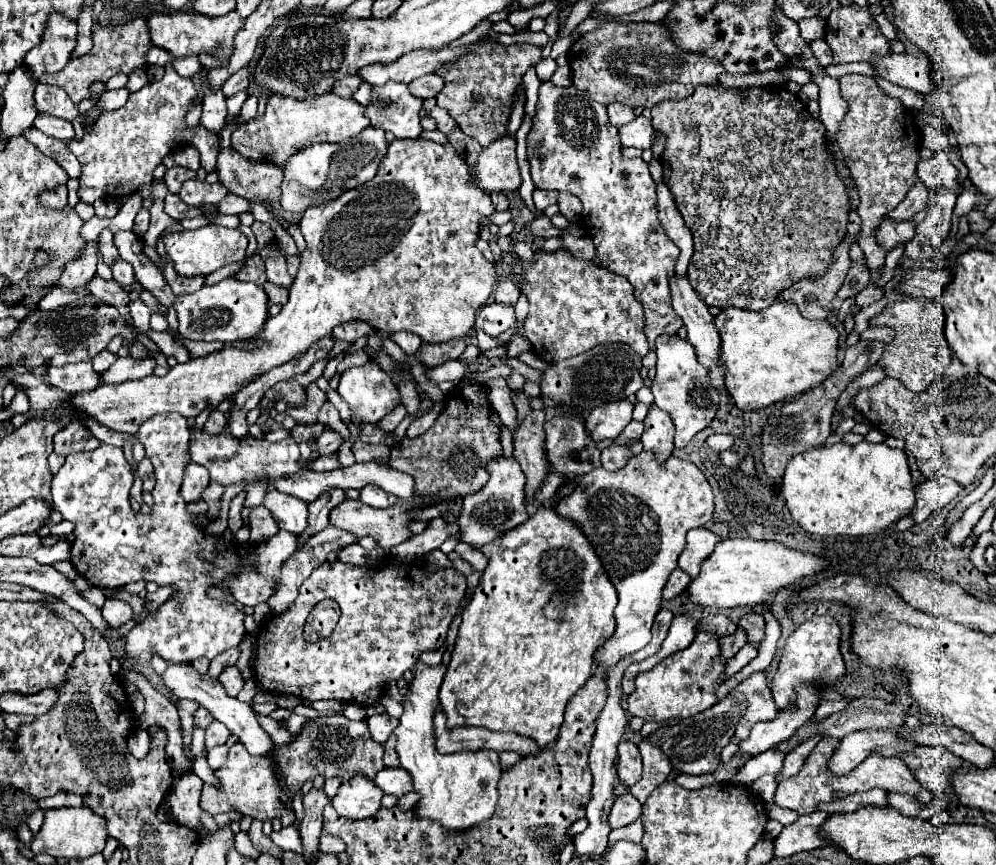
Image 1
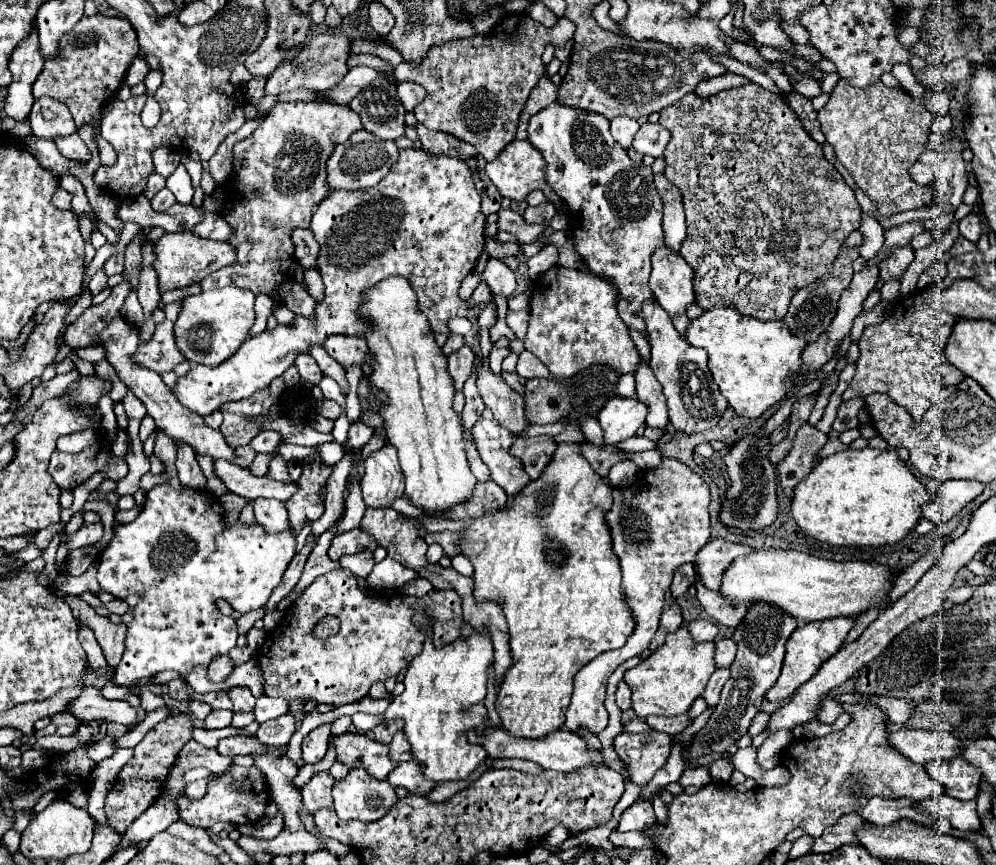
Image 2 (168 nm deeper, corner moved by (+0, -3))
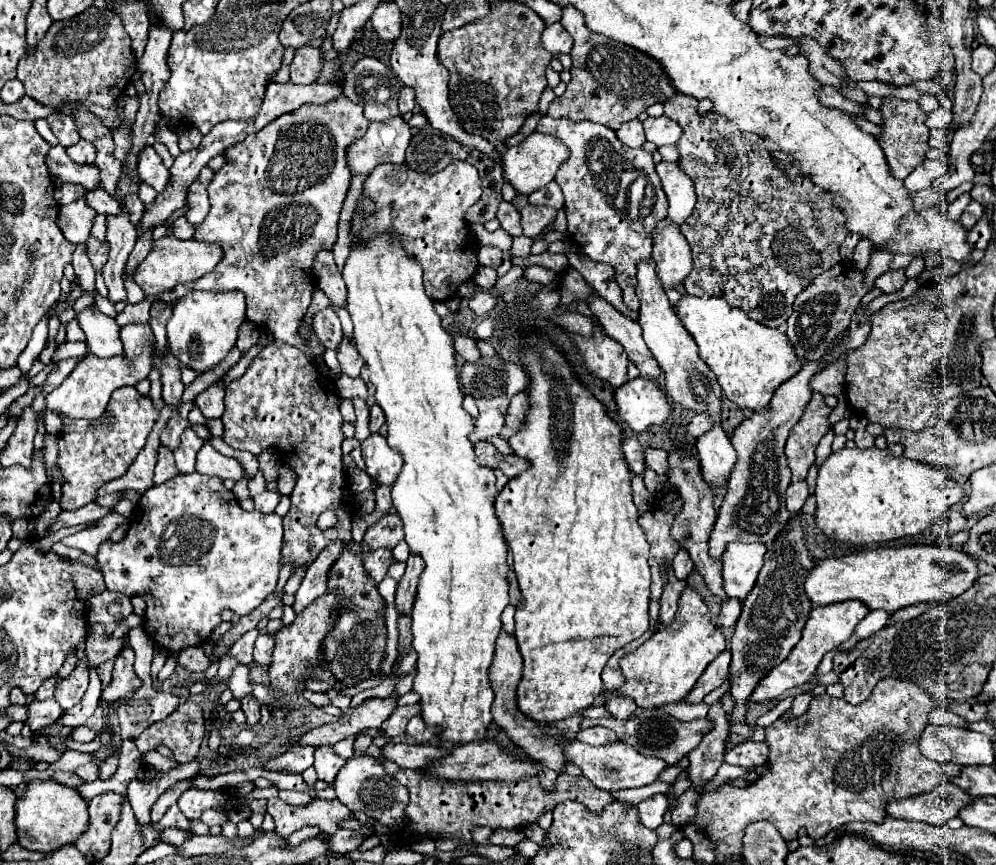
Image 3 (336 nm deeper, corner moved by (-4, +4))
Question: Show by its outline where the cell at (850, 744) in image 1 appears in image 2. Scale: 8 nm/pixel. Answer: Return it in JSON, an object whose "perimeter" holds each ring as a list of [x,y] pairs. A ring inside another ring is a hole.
{"perimeter":[[[898,730],[890,734],[890,744],[916,764],[932,760],[950,760],[960,756],[962,742],[952,732],[934,730]]]}

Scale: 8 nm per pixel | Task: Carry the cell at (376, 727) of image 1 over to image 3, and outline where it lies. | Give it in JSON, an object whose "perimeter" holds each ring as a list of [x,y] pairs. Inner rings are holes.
{"perimeter":[[[406,705],[406,707],[398,707],[384,723],[382,723],[382,731],[388,735],[388,737],[400,737],[400,735],[404,735],[404,731],[406,731],[406,723],[414,717],[414,715],[418,715],[420,713],[420,709],[416,709],[416,705]]]}

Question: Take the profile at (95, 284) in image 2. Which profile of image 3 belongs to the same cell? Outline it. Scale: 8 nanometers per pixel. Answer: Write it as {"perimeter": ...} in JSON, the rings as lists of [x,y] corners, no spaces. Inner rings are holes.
{"perimeter":[[[90,237],[88,239],[88,257],[92,261],[94,271],[100,273],[102,267],[106,265],[106,261],[108,261],[108,243],[100,243],[98,239]]]}

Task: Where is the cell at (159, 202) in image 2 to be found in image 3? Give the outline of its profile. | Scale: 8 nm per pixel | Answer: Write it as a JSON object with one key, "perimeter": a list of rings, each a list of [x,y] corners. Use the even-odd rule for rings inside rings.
{"perimeter":[[[150,227],[148,231],[144,231],[138,239],[136,239],[136,245],[128,257],[128,263],[126,263],[126,277],[134,277],[140,261],[144,261],[148,257],[148,253],[152,251],[152,231],[154,227]]]}

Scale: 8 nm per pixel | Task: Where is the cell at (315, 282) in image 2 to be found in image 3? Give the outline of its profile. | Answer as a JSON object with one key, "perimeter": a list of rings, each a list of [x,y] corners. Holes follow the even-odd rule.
{"perimeter":[[[333,306],[332,308],[339,317],[343,334],[350,337],[350,339],[353,341],[353,324],[347,310],[345,307]]]}

